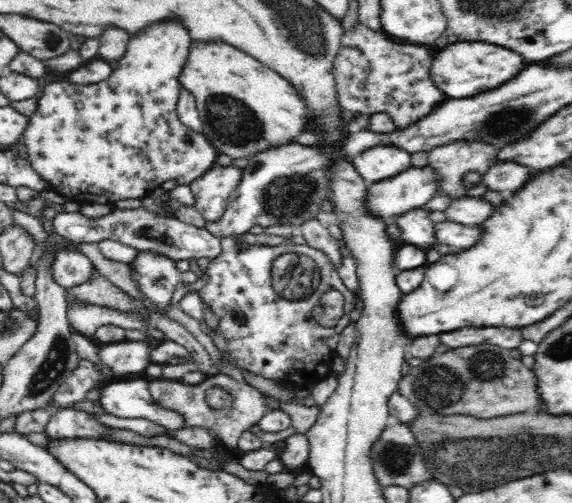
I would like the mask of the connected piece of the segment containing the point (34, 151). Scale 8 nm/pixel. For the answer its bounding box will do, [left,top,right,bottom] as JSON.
[23,21,218,204]

